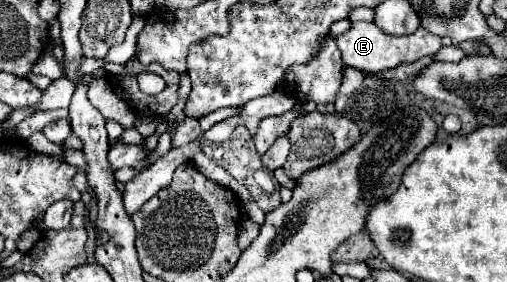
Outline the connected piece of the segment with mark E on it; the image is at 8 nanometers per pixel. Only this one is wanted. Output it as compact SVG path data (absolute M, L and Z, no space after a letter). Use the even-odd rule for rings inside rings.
M363 21L363 23L353 23L353 27L347 33L339 35L337 45L339 45L339 51L343 55L343 63L347 67L355 67L355 69L361 69L365 73L379 73L385 69L393 69L401 63L413 63L425 55L435 55L441 47L441 37L431 35L423 27L419 27L411 35L395 37L395 35L381 33L373 23Z

